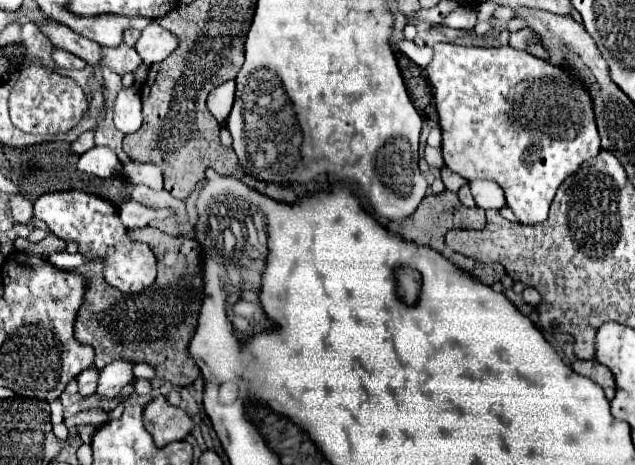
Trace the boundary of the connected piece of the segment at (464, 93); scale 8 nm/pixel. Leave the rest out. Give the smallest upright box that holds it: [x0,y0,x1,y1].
[425,44,599,224]

